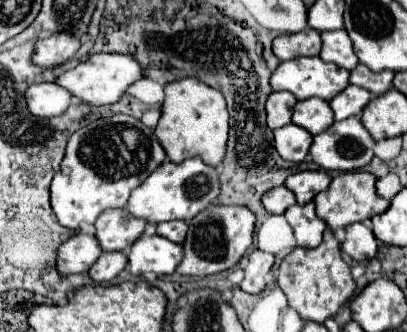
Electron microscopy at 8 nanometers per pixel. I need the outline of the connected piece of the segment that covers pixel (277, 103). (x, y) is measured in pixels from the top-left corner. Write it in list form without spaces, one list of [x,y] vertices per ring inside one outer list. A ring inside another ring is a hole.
[[[273,92],[273,94],[269,94],[269,98],[265,102],[267,126],[271,130],[287,126],[291,122],[291,114],[293,114],[295,102],[297,102],[295,96],[291,96],[289,92]]]

